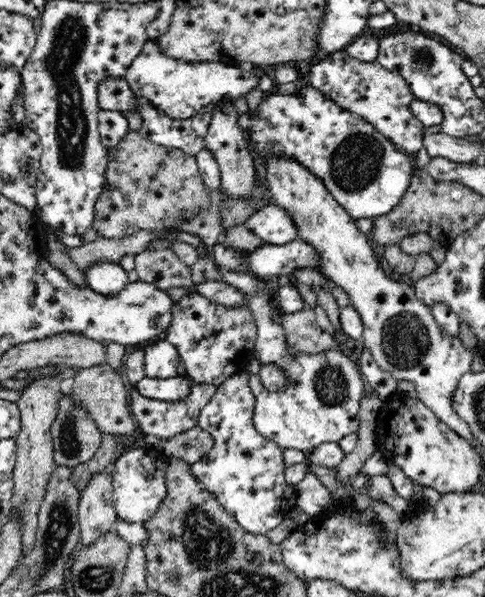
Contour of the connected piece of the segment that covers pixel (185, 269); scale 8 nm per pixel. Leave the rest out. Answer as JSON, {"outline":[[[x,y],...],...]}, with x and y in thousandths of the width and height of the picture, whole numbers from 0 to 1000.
{"outline":[[[353,415],[299,419],[278,429],[285,467],[344,487],[353,481],[398,481],[394,447],[381,444]]]}

